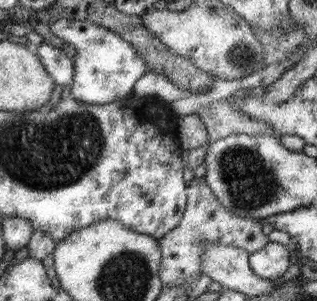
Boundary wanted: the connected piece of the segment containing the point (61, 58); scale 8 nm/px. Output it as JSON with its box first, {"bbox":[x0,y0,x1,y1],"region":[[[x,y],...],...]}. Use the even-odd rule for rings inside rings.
{"bbox":[37,43,75,86],"region":[[[42,43],[37,48],[37,53],[48,72],[48,76],[64,86],[73,83],[75,64],[72,64],[72,60],[62,49],[56,48],[55,45]]]}

